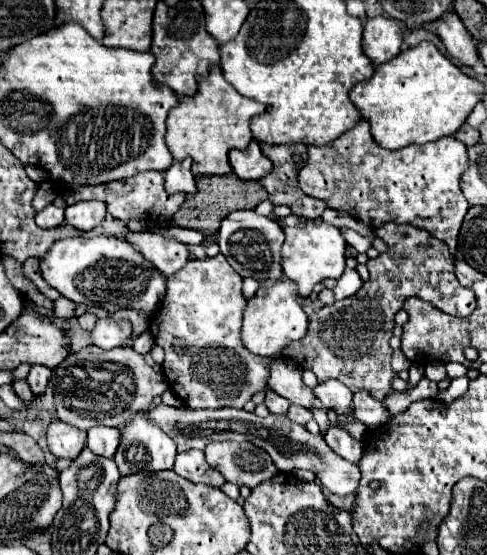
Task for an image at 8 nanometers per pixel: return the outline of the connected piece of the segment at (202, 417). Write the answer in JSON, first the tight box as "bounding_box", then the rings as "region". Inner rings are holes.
{"bounding_box":[148,404,360,496],"region":[[[166,404],[154,406],[148,410],[148,420],[160,426],[178,446],[178,452],[186,452],[192,448],[206,448],[210,442],[216,440],[230,440],[230,442],[252,442],[258,448],[264,448],[280,472],[292,472],[294,468],[312,470],[322,486],[332,494],[346,496],[358,490],[360,482],[360,468],[356,464],[348,464],[348,460],[336,456],[324,444],[322,436],[312,436],[304,426],[288,420],[284,414],[270,414],[266,418],[256,416],[254,412],[236,410],[236,408],[216,408],[216,410],[192,410],[192,408],[172,408]]]}

